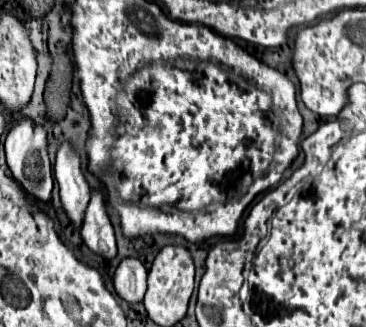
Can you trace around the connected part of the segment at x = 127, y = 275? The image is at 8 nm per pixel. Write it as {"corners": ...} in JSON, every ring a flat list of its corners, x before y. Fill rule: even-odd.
{"corners":[[136,256,124,258,114,272,114,288,116,288,118,296,122,296,126,302,130,302,130,304,142,302,144,292,146,292,144,262]]}

